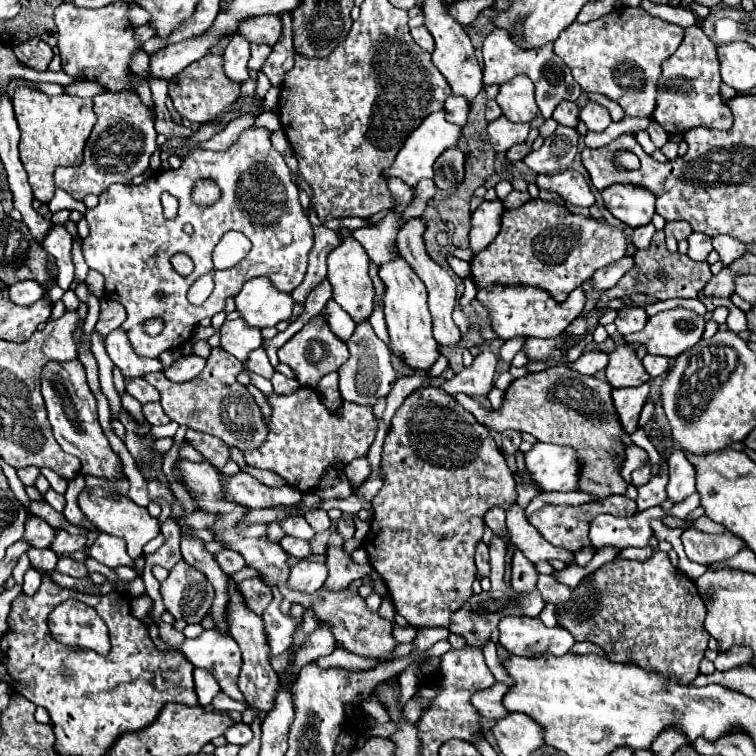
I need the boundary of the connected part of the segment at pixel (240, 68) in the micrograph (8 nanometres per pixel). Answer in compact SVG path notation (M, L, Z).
M233 34L229 46L225 48L225 54L223 54L225 76L237 84L243 84L249 78L247 60L249 60L249 42L243 40L243 36Z

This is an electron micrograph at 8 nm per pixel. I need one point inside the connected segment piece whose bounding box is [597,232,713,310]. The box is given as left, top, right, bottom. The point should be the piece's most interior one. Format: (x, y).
(657, 271)

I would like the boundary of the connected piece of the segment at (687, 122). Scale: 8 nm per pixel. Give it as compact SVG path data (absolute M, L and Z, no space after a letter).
M699 26L685 30L685 38L677 52L663 62L661 90L657 98L657 108L653 120L657 120L665 132L683 134L695 126L705 126L713 130L731 130L733 114L729 106L721 100L719 92L719 60L715 44L703 34Z

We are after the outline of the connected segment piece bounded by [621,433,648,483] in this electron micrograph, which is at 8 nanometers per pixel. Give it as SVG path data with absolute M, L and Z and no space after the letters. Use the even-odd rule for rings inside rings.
M627 433L623 434L621 436L621 440L623 440L623 443L625 444L626 449L626 460L623 464L623 469L621 471L621 475L623 476L623 479L626 482L631 482L631 473L635 469L644 466L646 464L646 461L648 459L647 452L643 449L635 445L630 435Z

